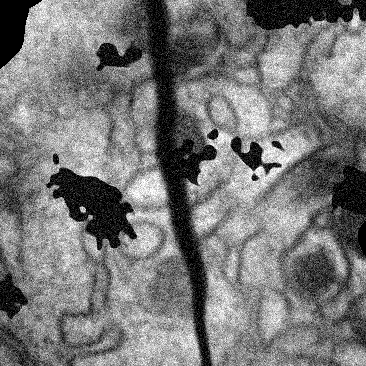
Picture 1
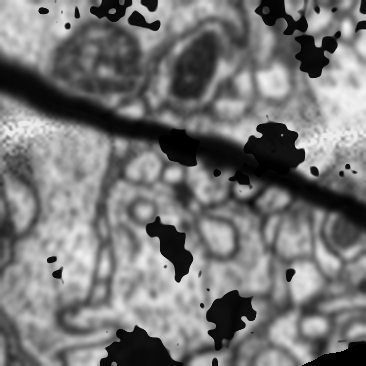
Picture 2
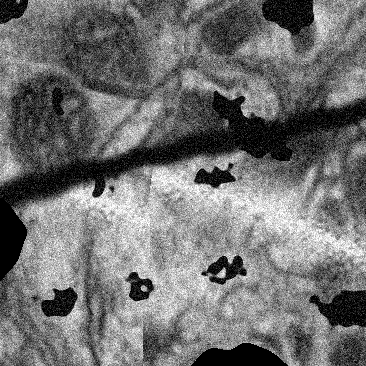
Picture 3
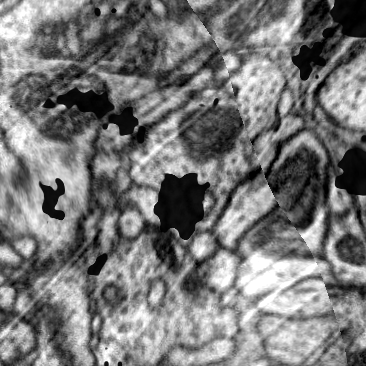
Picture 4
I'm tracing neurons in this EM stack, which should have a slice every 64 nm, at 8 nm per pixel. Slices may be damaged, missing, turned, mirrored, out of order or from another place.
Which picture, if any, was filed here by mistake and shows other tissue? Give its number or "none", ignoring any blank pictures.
none

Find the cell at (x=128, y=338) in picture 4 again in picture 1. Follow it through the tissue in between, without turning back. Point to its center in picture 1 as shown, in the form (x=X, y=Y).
(x=175, y=324)

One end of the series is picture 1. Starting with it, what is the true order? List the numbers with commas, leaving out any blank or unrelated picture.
1, 2, 3, 4

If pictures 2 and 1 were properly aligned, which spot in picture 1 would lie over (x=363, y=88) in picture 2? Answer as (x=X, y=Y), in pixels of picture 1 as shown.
(x=362, y=77)

